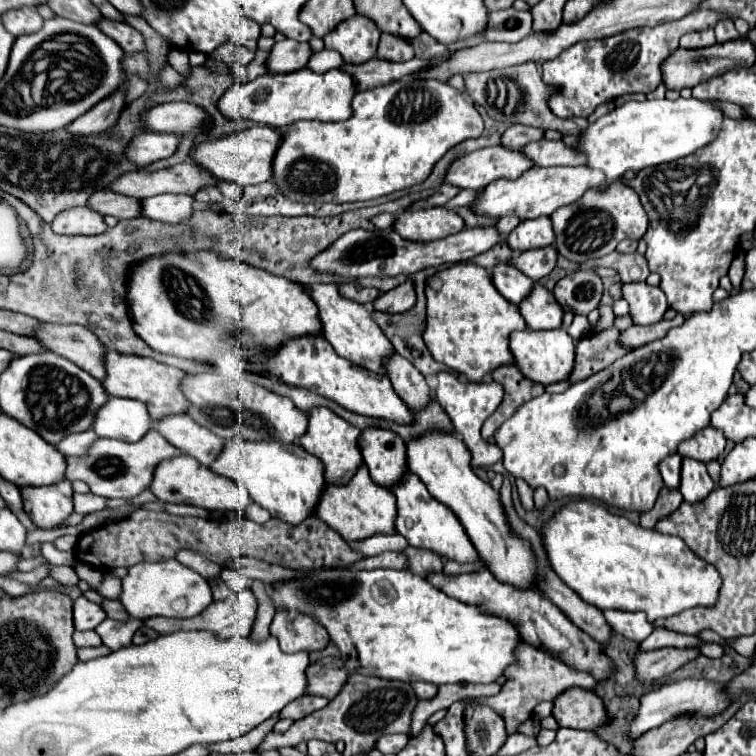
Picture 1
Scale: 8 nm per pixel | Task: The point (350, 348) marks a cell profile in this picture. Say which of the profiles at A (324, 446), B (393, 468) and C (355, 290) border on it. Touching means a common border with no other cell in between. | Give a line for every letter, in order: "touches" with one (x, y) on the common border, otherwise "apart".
A: apart
B: apart
C: touches (349, 298)

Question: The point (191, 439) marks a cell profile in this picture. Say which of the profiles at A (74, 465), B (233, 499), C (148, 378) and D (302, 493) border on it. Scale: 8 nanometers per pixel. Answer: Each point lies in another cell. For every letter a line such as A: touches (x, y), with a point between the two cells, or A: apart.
A: touches (167, 440)
B: touches (195, 459)
C: touches (168, 414)
D: touches (217, 454)

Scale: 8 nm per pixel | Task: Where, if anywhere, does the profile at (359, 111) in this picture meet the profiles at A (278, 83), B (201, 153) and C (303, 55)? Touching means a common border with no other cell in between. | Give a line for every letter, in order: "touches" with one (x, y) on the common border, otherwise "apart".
A: touches (323, 120)
B: touches (276, 153)
C: apart

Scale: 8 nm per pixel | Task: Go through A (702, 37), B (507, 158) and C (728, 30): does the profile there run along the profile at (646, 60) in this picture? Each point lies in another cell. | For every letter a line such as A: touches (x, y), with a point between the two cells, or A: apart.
A: touches (693, 32)
B: apart
C: touches (721, 21)

